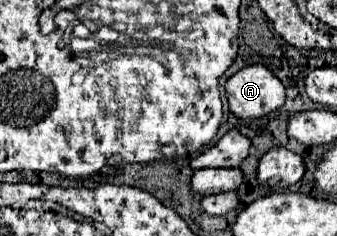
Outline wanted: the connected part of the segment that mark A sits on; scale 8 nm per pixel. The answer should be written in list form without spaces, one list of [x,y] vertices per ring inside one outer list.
[[[263,64],[243,66],[235,72],[225,84],[225,94],[229,110],[243,120],[267,116],[285,102],[285,86]]]

